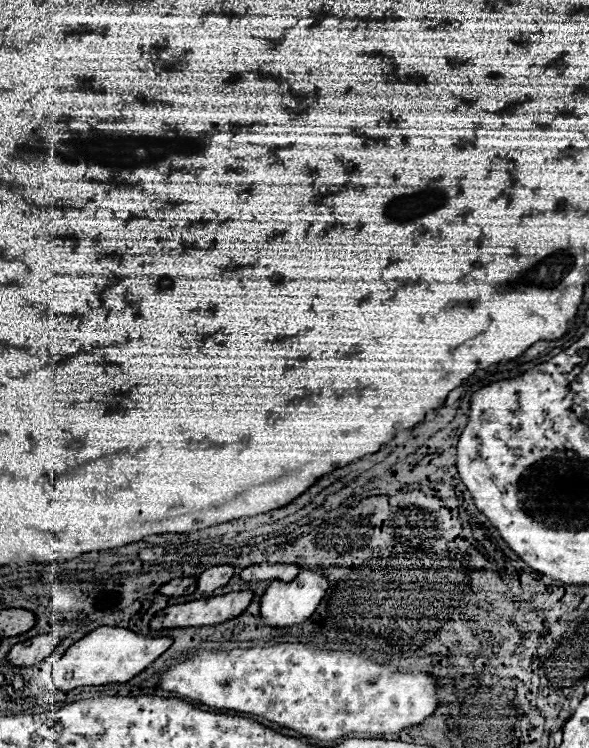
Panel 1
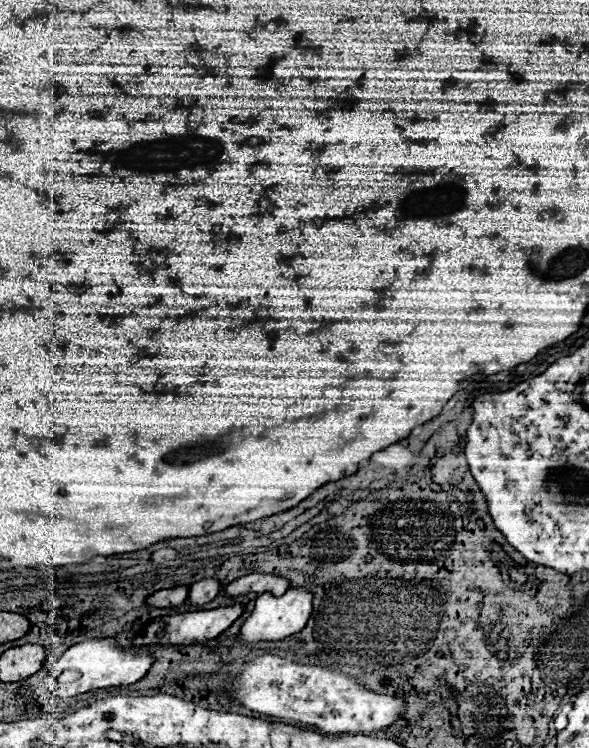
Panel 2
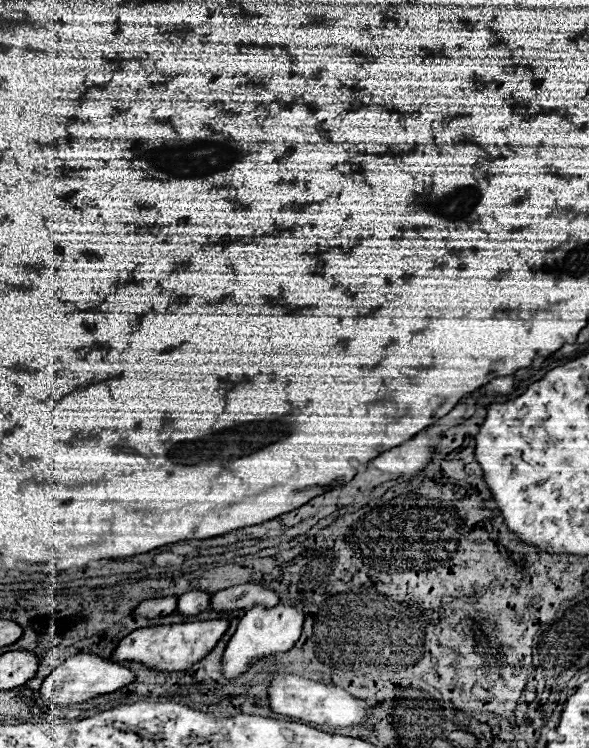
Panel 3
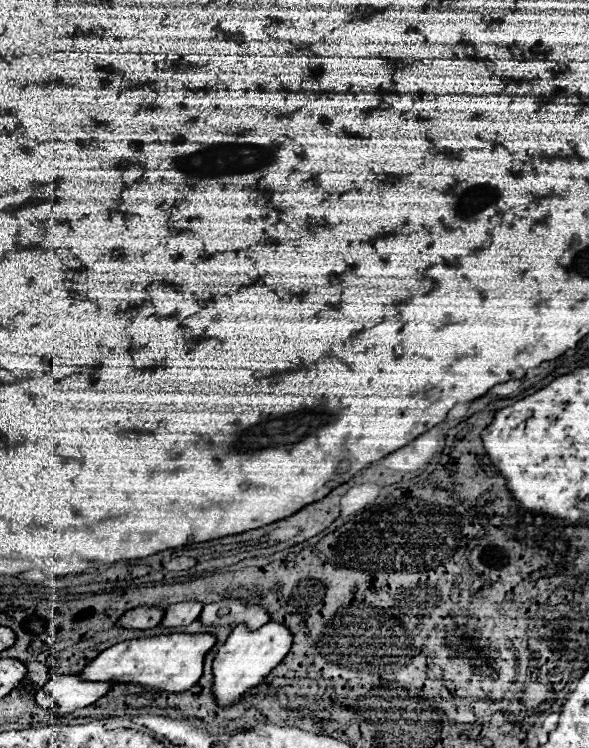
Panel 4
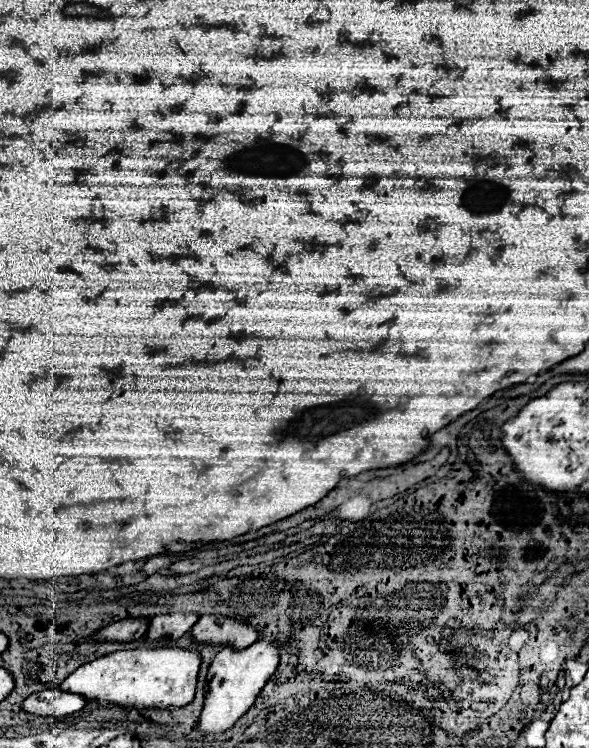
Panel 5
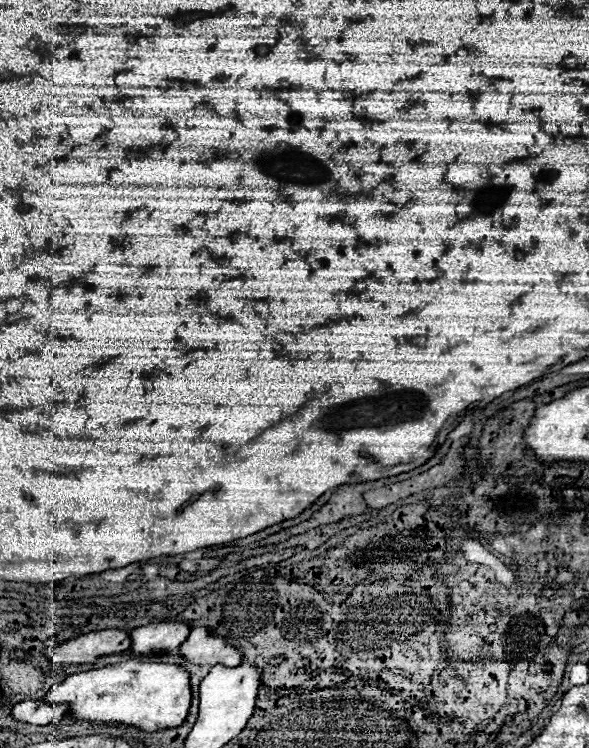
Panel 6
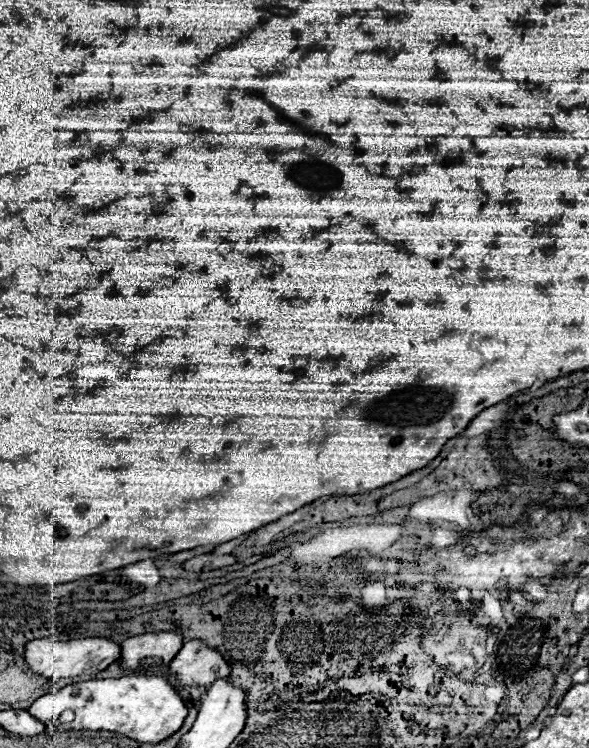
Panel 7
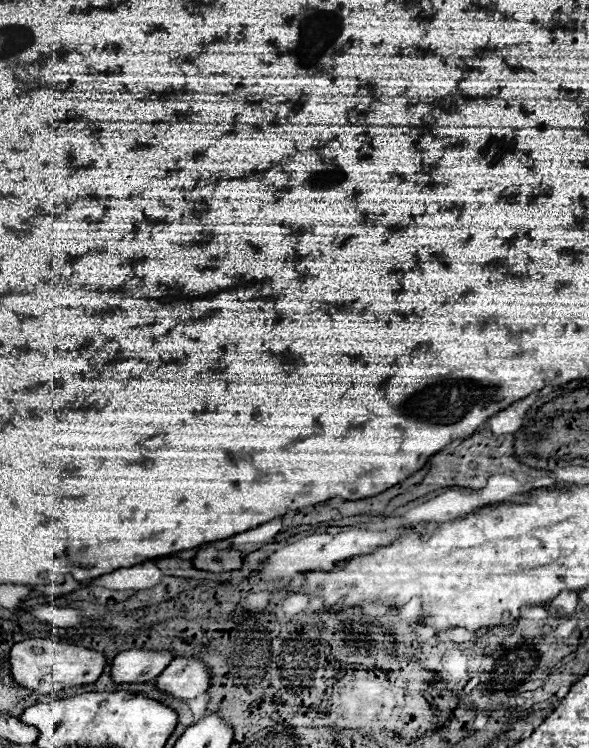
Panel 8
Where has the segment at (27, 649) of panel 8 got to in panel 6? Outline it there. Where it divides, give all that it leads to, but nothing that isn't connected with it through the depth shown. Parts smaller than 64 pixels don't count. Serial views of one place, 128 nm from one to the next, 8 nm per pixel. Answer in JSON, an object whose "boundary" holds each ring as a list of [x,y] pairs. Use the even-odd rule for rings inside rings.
{"boundary":[[[108,628],[84,634],[64,644],[48,644],[46,656],[54,664],[90,664],[98,656],[118,654],[130,648],[130,634],[120,628]]]}

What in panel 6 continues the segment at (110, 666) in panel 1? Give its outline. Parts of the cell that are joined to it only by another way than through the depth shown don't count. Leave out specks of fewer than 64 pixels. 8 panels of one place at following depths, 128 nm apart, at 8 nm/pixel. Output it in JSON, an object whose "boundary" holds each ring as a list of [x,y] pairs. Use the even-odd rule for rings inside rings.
{"boundary":[[[24,700],[18,702],[12,708],[12,718],[20,720],[20,722],[28,722],[28,724],[38,724],[38,726],[46,726],[50,722],[56,722],[60,718],[64,718],[68,712],[66,704],[50,704],[40,700]]]}

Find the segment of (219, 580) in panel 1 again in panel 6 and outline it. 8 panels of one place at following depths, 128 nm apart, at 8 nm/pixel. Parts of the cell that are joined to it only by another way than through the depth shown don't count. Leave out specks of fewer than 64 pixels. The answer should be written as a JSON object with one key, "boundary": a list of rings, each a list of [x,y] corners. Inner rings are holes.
{"boundary":[[[154,622],[130,632],[132,650],[136,654],[172,652],[188,636],[190,626],[186,622]]]}

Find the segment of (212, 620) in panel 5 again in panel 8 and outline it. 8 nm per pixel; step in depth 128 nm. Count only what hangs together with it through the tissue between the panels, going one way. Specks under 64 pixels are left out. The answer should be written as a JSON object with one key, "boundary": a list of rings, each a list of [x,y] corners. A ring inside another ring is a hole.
{"boundary":[[[176,656],[156,678],[156,688],[180,700],[190,700],[208,690],[212,674],[208,666],[194,656]]]}

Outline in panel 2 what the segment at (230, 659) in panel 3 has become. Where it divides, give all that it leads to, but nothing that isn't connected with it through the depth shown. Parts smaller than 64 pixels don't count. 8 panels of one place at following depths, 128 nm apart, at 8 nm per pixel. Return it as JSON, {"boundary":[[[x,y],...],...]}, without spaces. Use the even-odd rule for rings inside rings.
{"boundary":[[[290,588],[282,596],[274,596],[270,592],[264,592],[256,600],[256,608],[252,610],[250,618],[244,622],[240,630],[242,642],[268,642],[268,640],[284,640],[290,634],[300,632],[312,612],[312,590],[306,588]]]}

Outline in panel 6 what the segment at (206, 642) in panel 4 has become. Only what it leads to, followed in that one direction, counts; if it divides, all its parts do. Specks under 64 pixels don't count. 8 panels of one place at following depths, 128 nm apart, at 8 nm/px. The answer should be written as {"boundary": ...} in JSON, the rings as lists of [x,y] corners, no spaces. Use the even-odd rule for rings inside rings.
{"boundary":[[[132,658],[120,664],[72,674],[54,686],[46,700],[66,702],[70,706],[70,714],[78,720],[122,722],[138,726],[144,732],[154,732],[174,728],[184,722],[190,708],[190,672],[178,664]]]}

